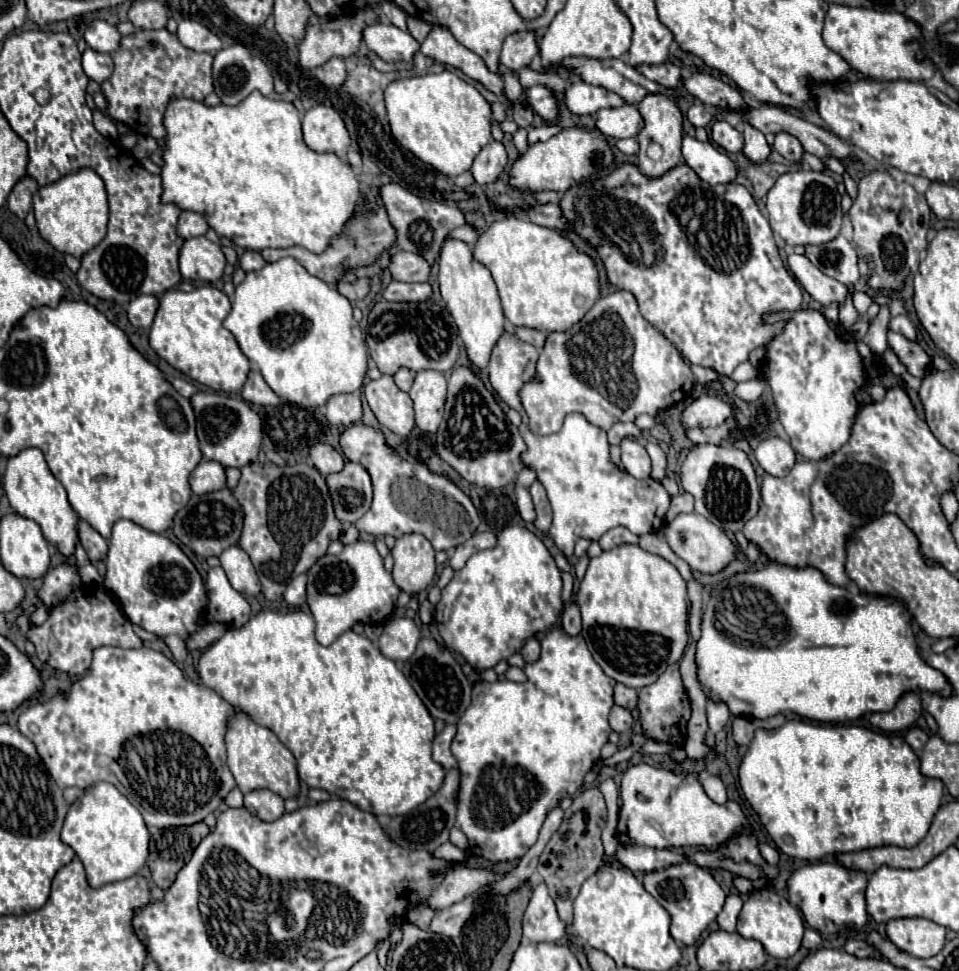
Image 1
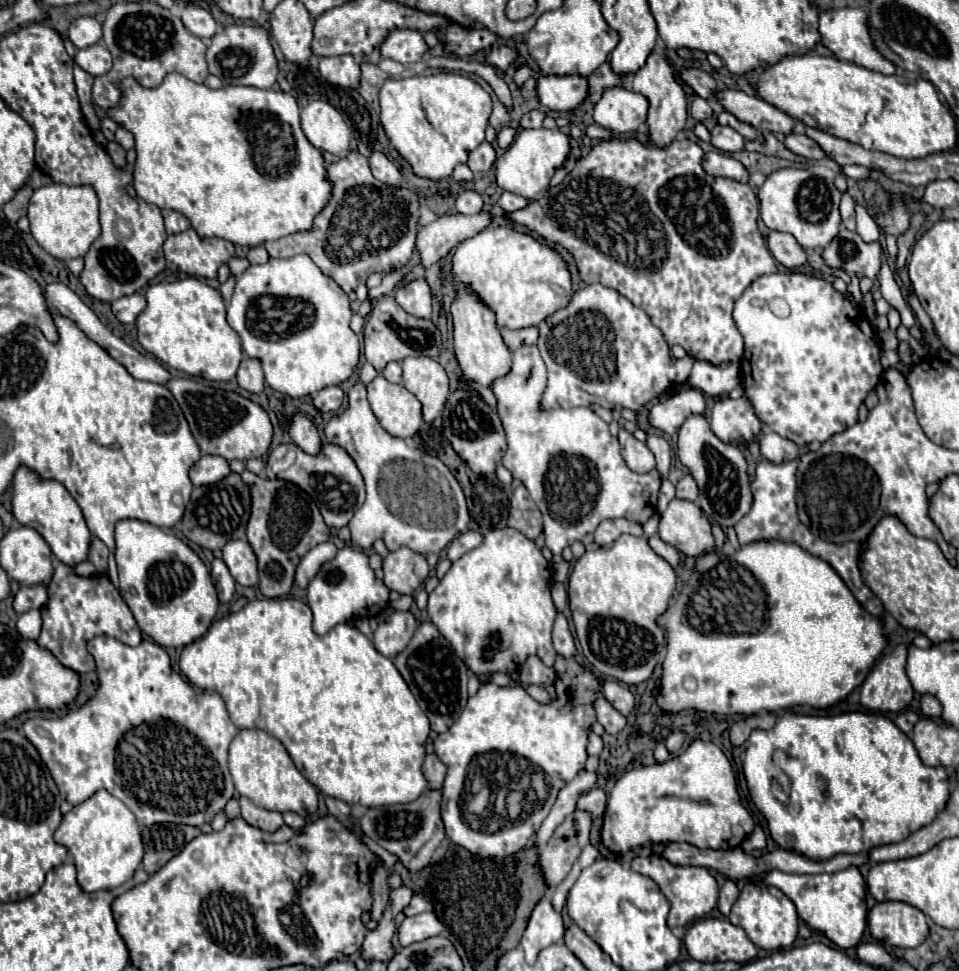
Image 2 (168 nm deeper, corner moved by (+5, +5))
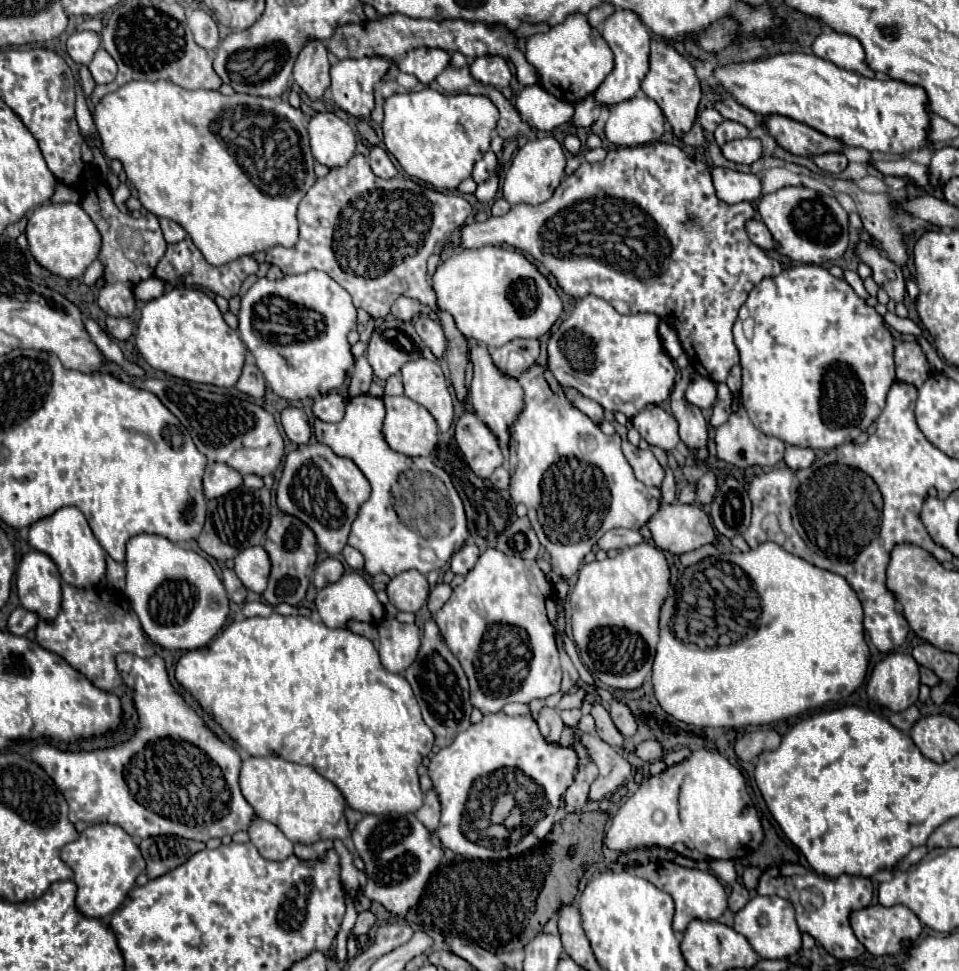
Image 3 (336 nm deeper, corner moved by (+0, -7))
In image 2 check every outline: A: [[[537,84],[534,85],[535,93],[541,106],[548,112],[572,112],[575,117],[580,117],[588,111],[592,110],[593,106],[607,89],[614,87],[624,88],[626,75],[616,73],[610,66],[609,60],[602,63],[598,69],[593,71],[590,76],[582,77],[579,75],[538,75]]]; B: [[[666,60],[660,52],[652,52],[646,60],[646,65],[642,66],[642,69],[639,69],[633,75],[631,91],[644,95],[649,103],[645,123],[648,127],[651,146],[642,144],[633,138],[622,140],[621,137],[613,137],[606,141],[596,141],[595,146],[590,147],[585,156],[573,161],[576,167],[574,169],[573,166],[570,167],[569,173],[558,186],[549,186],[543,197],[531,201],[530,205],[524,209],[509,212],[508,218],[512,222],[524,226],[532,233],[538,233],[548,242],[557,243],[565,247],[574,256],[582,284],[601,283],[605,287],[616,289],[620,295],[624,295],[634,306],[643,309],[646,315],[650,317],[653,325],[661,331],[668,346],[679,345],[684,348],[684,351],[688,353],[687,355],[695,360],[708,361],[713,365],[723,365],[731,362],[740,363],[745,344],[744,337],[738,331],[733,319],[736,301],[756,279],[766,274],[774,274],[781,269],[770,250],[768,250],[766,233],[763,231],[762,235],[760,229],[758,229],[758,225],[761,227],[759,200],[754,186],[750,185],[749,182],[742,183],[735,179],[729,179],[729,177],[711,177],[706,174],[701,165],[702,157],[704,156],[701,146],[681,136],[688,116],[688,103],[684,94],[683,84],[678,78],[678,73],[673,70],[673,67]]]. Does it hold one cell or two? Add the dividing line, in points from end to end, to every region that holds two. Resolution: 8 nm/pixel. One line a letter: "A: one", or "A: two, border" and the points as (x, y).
A: two, border (587, 78), (589, 96), (572, 112)
B: two, border (681, 136), (672, 140), (664, 147), (651, 146)

